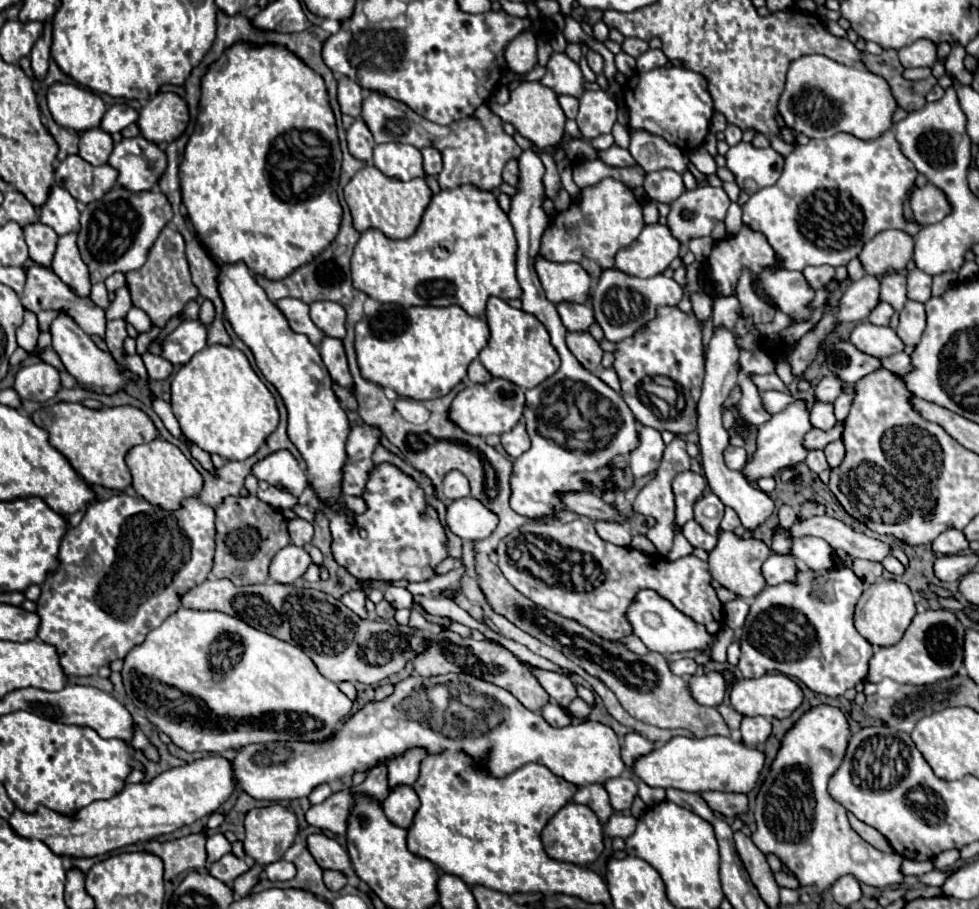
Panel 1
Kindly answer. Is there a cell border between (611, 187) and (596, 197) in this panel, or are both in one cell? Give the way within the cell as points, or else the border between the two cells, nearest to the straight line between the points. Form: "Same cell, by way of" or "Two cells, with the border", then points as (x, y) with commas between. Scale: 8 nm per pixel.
Same cell, by way of (603, 190)

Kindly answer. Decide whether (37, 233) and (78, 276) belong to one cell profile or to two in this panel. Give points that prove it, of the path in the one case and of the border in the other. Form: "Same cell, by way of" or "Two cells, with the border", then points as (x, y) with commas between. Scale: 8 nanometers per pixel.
Two cells, with the border (51, 269), (52, 260), (57, 248), (59, 237)

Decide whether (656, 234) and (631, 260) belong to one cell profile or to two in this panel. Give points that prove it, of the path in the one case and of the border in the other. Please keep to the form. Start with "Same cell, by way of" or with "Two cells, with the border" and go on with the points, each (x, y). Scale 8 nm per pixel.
Same cell, by way of (643, 247)

